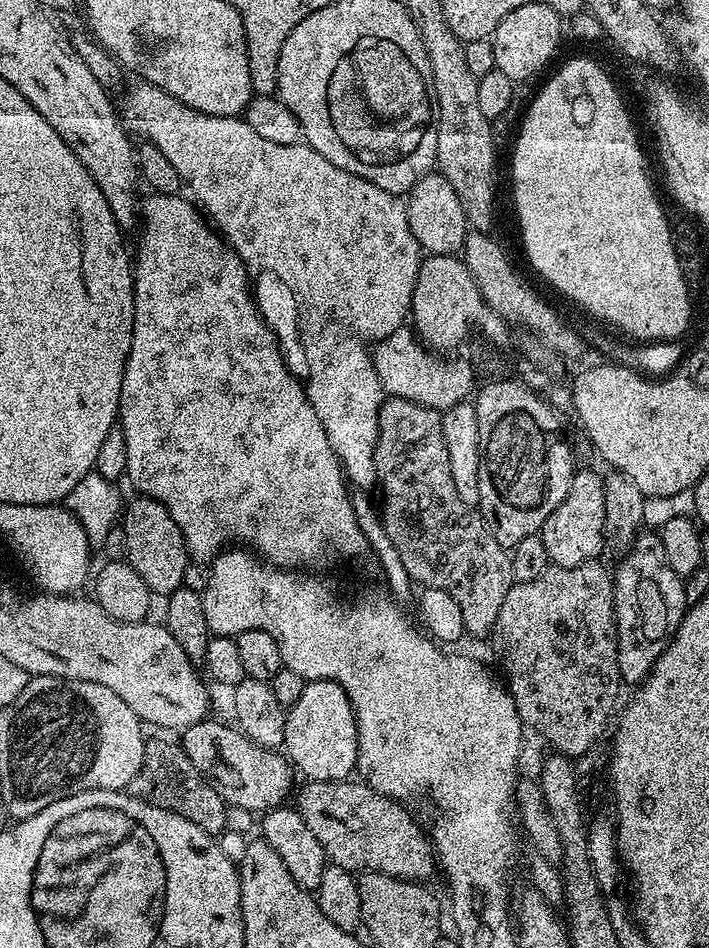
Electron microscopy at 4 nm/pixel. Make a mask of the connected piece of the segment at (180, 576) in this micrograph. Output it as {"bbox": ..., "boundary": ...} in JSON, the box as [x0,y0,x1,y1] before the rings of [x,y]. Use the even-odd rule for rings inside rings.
{"bbox":[122,495,190,598],"boundary":[[[141,495],[135,499],[129,504],[127,501],[122,512],[122,527],[126,534],[126,563],[135,570],[138,578],[142,578],[142,582],[146,582],[149,592],[167,598],[185,583],[184,575],[188,572],[188,564],[190,565],[188,548],[184,545],[174,518],[170,518],[170,510],[166,510],[162,502]]]}

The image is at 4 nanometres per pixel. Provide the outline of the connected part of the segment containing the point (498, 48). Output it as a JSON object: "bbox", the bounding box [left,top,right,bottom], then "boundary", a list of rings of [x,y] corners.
{"bbox":[491,2,561,82],"boundary":[[[541,2],[511,11],[502,19],[491,37],[496,71],[506,74],[506,78],[514,82],[528,80],[535,72],[542,71],[551,62],[560,44],[560,23],[561,15]]]}

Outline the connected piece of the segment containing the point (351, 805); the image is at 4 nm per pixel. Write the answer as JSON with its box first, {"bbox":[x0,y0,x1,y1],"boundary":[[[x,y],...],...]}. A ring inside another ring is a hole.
{"bbox":[294,779,438,882],"boundary":[[[355,779],[347,780],[308,780],[295,793],[294,807],[300,813],[302,822],[318,842],[322,842],[325,857],[331,863],[337,864],[342,870],[353,874],[377,872],[390,874],[394,878],[428,882],[438,868],[438,861],[434,855],[432,842],[427,831],[420,829],[420,824],[407,812],[401,801],[392,799],[391,796],[374,790],[366,782],[355,784]]]}

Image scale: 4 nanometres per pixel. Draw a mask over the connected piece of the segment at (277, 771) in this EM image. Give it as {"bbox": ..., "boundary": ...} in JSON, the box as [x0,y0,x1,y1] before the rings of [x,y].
{"bbox":[182,718,294,814],"boundary":[[[205,718],[189,728],[183,729],[182,747],[185,754],[198,766],[198,770],[218,790],[224,803],[245,808],[253,814],[263,814],[269,808],[278,808],[293,791],[294,769],[279,751],[263,748],[231,723]]]}

